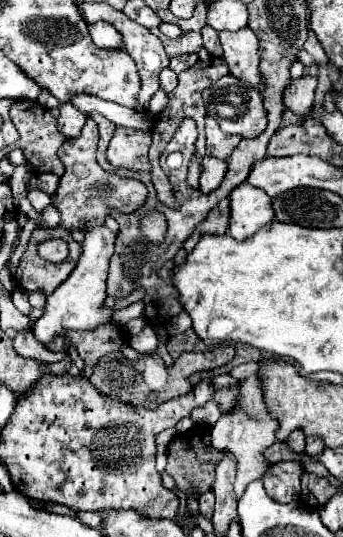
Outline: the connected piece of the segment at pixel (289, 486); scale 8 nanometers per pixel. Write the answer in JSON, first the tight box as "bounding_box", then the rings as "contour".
{"bounding_box":[262,462,304,502],"contour":[[[276,462],[266,470],[266,478],[262,478],[266,494],[276,502],[294,502],[300,494],[300,476],[304,470],[298,462]]]}

